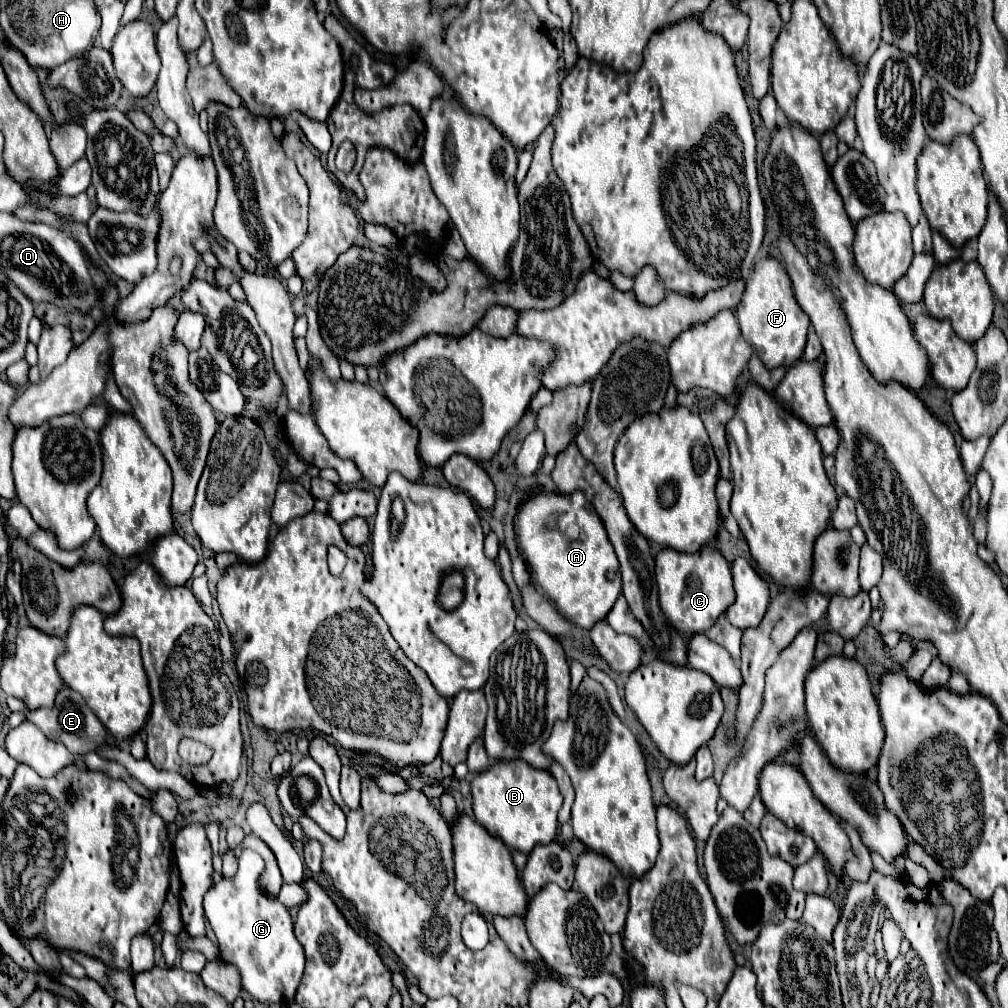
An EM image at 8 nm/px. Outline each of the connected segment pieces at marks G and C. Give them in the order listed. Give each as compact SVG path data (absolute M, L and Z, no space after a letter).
M244 848L238 856L234 878L216 882L204 896L204 914L216 934L220 958L238 968L240 986L260 1002L294 1002L296 988L304 972L304 950L294 936L288 908L258 884L264 860L258 852Z
M704 546L694 554L674 552L672 548L660 550L656 554L656 584L664 616L684 638L690 638L694 632L706 632L710 624L714 624L714 620L718 620L718 616L734 602L730 566L724 556L710 546Z

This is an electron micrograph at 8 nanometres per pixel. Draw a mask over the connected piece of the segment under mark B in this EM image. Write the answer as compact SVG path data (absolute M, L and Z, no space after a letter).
M496 760L488 770L472 780L472 806L476 822L486 828L492 836L498 836L508 848L520 850L524 854L532 852L536 844L548 844L556 838L558 830L558 810L562 806L562 794L556 780L548 770L532 768L522 760Z

